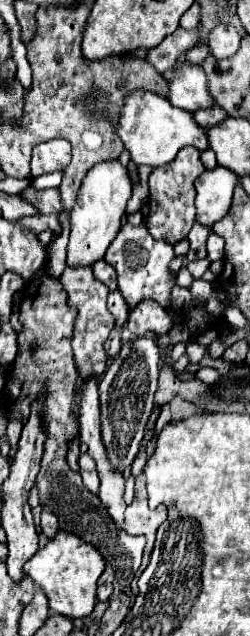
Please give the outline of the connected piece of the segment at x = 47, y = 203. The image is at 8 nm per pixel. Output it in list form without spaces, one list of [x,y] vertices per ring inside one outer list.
[[[27,187],[25,191],[17,193],[23,201],[29,201],[31,205],[35,205],[35,209],[39,211],[39,215],[51,215],[51,213],[59,213],[64,211],[59,201],[59,191],[57,189],[43,189],[37,191],[33,187]]]

